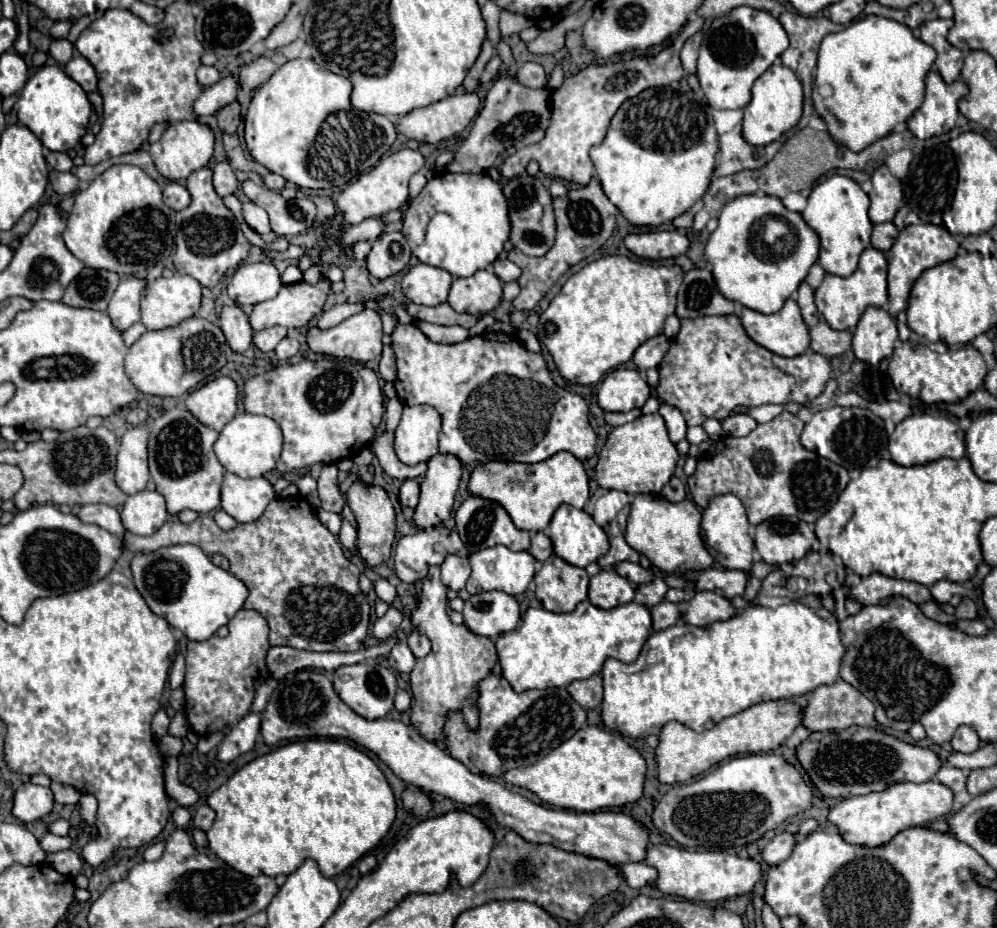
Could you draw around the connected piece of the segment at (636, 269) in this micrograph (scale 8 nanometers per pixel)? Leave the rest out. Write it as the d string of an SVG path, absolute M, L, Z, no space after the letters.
M605 256L589 262L579 272L569 276L559 294L549 302L549 308L539 316L537 338L549 350L559 374L575 384L597 384L609 370L633 358L637 346L663 332L663 322L675 312L675 296L683 282L683 270L678 265L657 265L636 261L627 256Z

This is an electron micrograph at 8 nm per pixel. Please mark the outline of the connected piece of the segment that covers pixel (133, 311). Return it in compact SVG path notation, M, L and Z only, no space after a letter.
M127 278L117 286L109 302L107 314L119 332L125 332L131 324L141 320L139 298L143 288L145 288L145 280L137 280L137 278Z

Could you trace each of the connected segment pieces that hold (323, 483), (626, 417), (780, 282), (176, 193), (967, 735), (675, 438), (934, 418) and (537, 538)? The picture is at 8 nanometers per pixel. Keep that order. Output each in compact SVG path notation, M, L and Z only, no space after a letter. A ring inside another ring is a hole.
M325 464L319 476L319 498L325 510L341 514L343 506L345 506L345 498L337 488L337 466L335 464Z
M631 410L631 412L625 412L625 414L607 412L607 414L605 414L605 422L607 422L609 426L621 426L621 424L627 424L627 422L635 420L639 414L641 414L641 410Z
M765 194L739 196L727 202L719 214L719 226L709 236L709 242L705 246L705 258L713 266L713 278L719 292L725 298L739 302L745 308L757 310L761 314L775 314L781 310L785 300L799 288L801 280L805 280L817 256L819 256L819 236L805 224L801 214L789 212L779 198ZM763 216L783 218L791 228L791 240L779 242L779 246L771 250L771 258L757 258L751 252L749 234L757 236L757 230L753 230L751 226Z
M169 182L167 188L163 190L163 200L169 208L173 208L175 212L187 208L191 204L191 196L187 192L185 186L181 186L179 182Z
M963 726L955 732L953 740L951 740L951 746L955 752L975 752L979 748L981 740L977 736L977 732L971 728L971 726Z
M661 404L661 406L659 406L659 414L663 416L663 420L665 420L665 424L667 424L671 442L677 444L679 440L683 440L683 438L685 438L685 432L687 432L687 424L685 424L681 412L679 412L675 406Z
M913 414L897 424L895 432L889 436L889 452L891 460L899 466L917 466L917 464L929 464L939 458L953 458L959 460L965 456L965 432L959 428L959 424L947 416L941 414Z
M535 532L531 536L531 548L529 548L529 554L539 560L539 562L545 562L551 554L553 554L553 544L549 540L549 536L545 532Z

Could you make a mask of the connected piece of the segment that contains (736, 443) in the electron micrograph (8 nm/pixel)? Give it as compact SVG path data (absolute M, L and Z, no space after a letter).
M785 410L771 422L759 424L749 436L725 436L719 440L717 450L711 456L703 456L695 474L687 480L695 504L707 508L711 498L731 492L747 508L749 524L757 526L773 516L799 516L813 524L837 502L849 482L849 472L831 460L821 464L821 458L799 442L801 430L801 418Z

